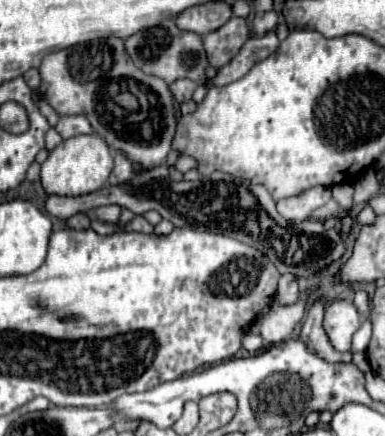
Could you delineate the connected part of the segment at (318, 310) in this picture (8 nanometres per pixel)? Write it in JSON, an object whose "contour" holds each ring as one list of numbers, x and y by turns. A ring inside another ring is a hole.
{"contour":[[315,303,307,317,305,317,305,323,303,323,303,329,301,329,301,341,307,345,307,349,315,355,319,355,321,359,325,361,349,361,351,355,349,353,339,353,333,349,325,329,323,329,323,305,321,303]]}

